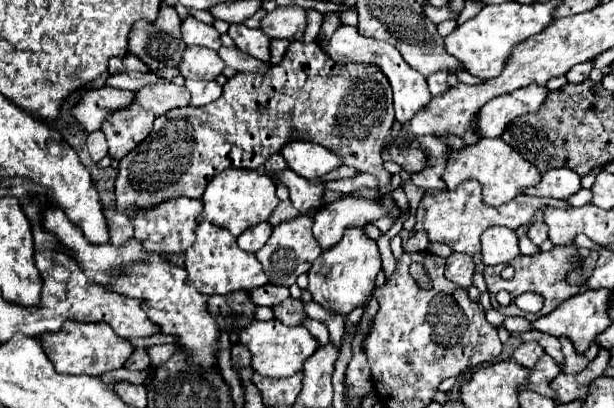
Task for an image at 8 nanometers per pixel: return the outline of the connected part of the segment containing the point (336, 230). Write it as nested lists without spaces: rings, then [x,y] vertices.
[[[379,193],[373,199],[345,195],[321,207],[313,217],[313,223],[315,223],[313,235],[319,241],[321,249],[329,249],[329,245],[337,245],[345,229],[363,227],[375,219],[385,217],[389,209],[381,205],[379,199],[381,199]]]

